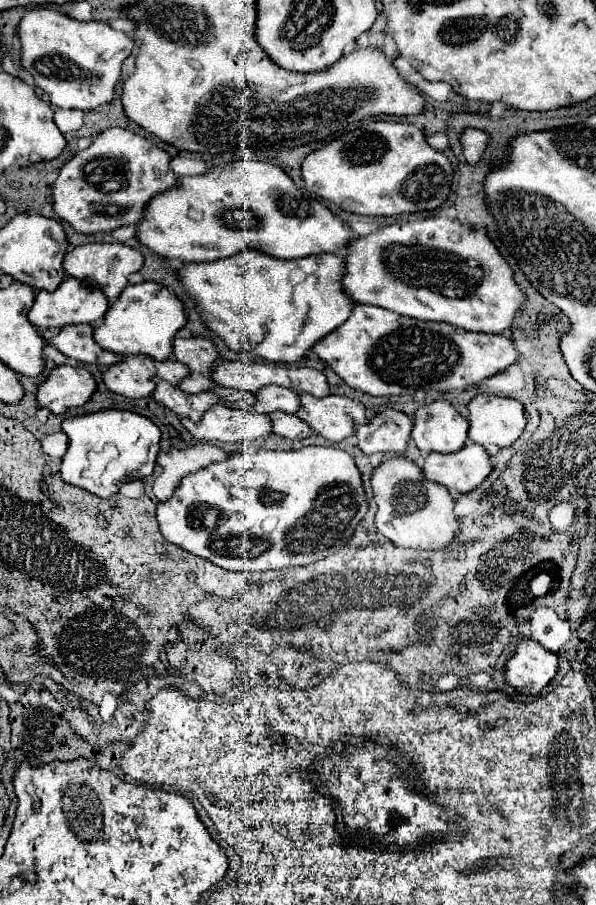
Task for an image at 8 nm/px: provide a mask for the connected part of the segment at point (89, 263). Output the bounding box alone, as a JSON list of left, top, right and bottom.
[64,243,144,303]

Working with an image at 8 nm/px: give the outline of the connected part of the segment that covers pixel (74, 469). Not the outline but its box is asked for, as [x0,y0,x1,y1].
[62,411,160,499]

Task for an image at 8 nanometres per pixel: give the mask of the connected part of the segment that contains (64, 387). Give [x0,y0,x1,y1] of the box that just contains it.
[38,365,96,415]

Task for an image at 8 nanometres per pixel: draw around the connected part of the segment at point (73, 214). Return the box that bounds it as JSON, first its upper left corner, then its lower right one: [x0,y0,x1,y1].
[52,127,178,235]

